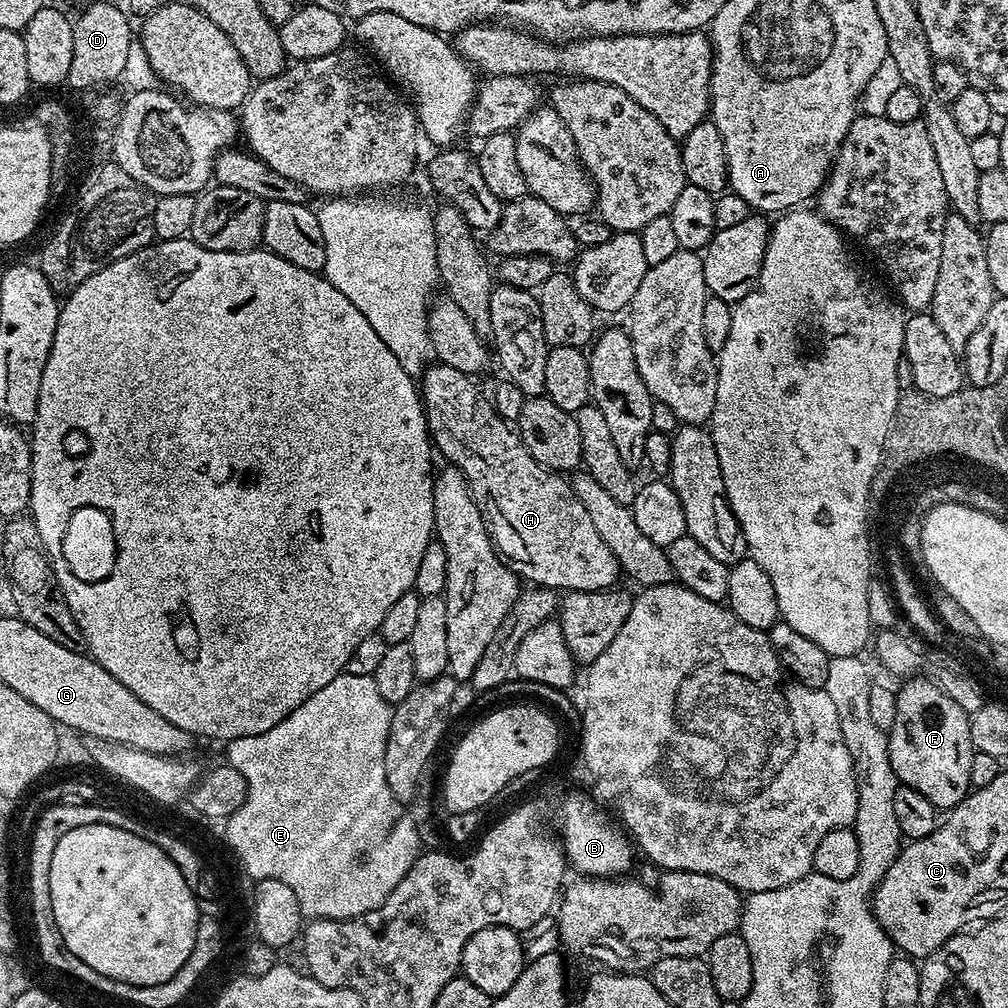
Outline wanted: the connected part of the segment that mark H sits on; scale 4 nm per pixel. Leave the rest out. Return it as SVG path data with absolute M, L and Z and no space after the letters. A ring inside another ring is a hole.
M432 362L422 373L418 391L424 401L424 417L435 451L439 455L441 452L451 467L462 470L497 552L521 581L541 588L564 592L603 592L613 587L616 579L622 576L620 563L614 558L610 546L602 542L602 534L598 534L582 502L578 502L571 483L551 468L543 468L534 462L520 441L519 431L496 413L491 399L480 393L476 382L473 377L465 376L462 370L454 370L454 366Z

